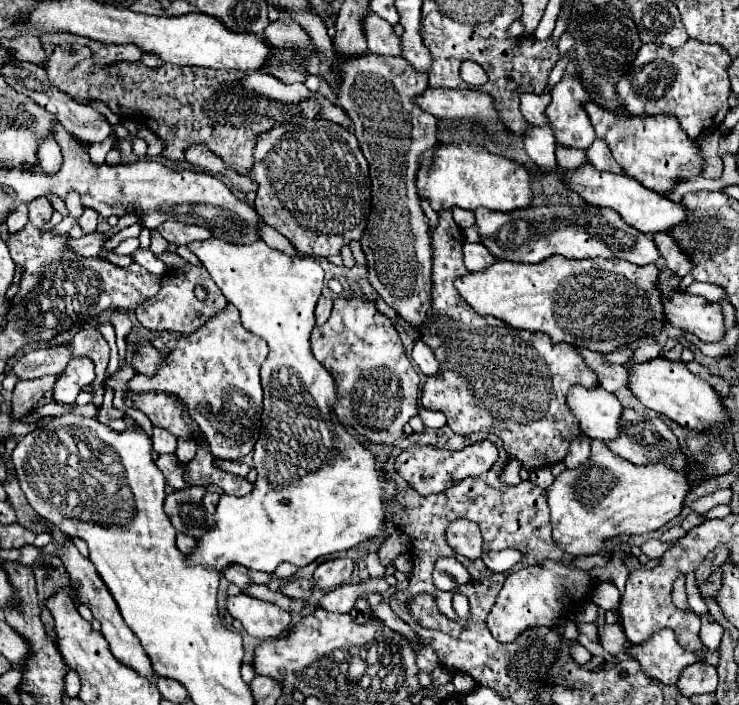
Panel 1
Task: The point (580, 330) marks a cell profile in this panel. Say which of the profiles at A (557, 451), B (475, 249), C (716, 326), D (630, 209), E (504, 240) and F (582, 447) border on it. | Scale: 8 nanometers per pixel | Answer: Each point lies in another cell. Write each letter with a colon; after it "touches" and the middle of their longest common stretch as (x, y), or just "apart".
A: touches (506, 322)
B: touches (485, 269)
C: touches (663, 304)
D: apart
E: touches (578, 259)
F: apart

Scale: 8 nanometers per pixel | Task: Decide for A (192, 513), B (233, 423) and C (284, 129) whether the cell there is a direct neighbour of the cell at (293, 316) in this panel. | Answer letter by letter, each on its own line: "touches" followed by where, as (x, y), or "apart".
A: touches (209, 529)
B: touches (260, 366)
C: touches (309, 256)

